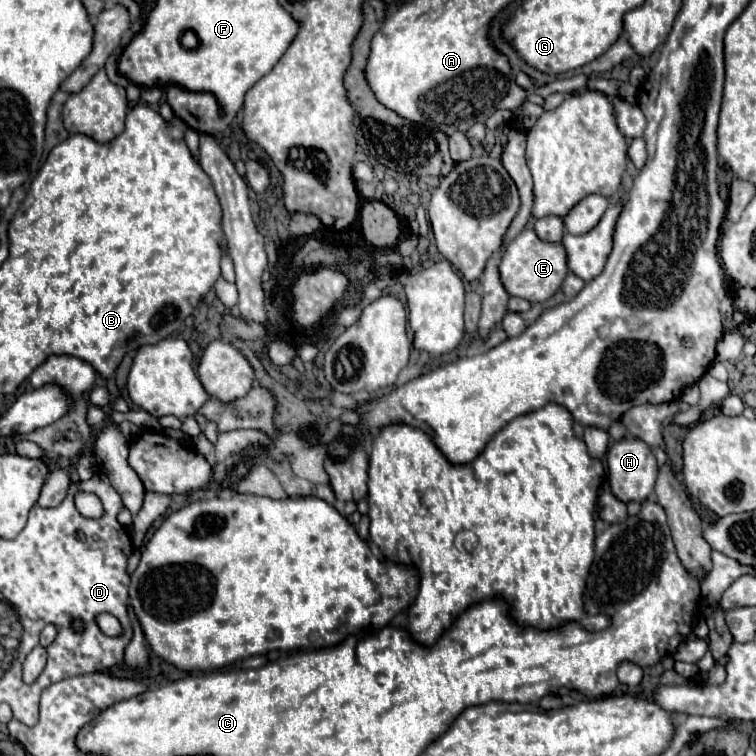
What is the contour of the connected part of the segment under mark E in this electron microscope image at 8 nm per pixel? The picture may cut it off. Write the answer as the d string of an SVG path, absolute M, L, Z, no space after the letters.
M524 229L506 245L500 265L498 265L498 273L508 295L528 299L530 303L544 303L560 289L568 273L566 251L560 243L546 243L538 239L534 229Z

